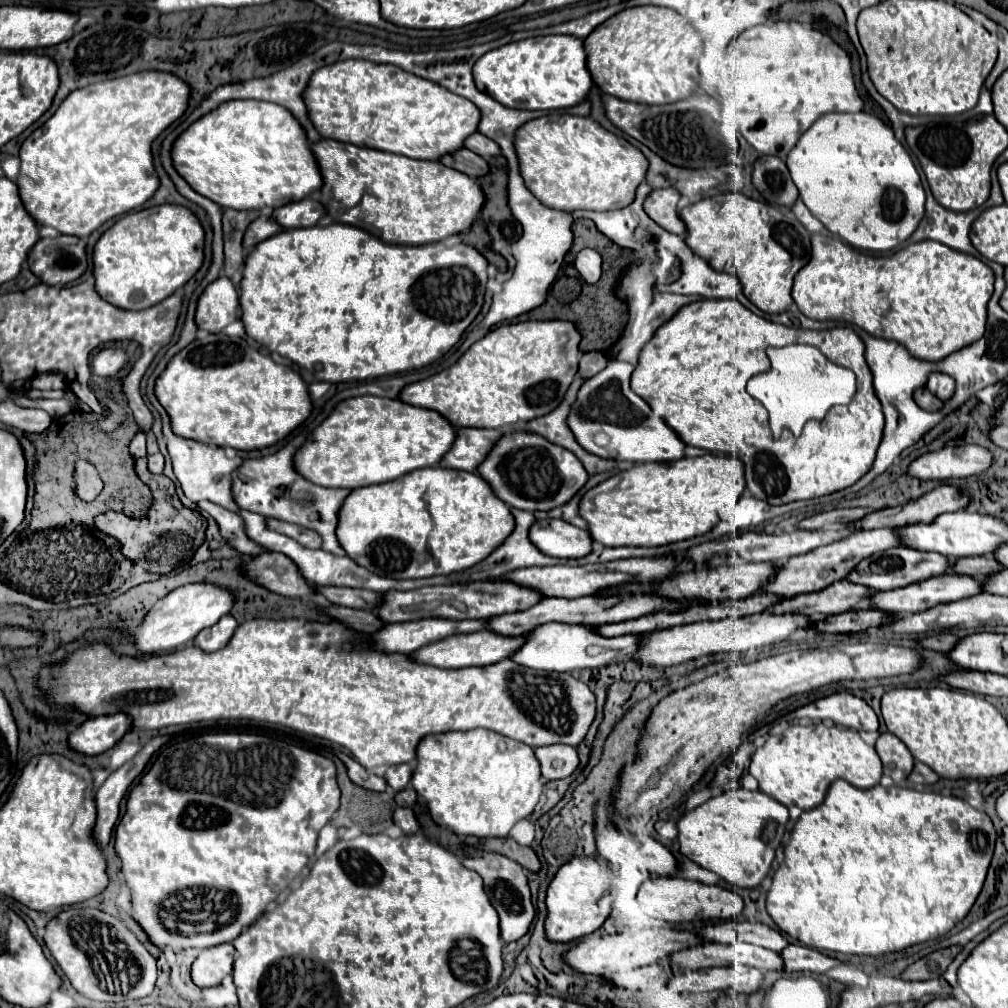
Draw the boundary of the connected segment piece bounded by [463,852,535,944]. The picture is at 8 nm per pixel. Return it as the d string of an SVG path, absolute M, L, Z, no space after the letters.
M491 852L483 854L483 858L467 858L463 864L467 868L475 870L483 878L489 902L499 914L501 940L509 944L509 942L517 942L521 936L525 936L529 932L533 918L535 918L535 908L533 908L533 902L531 902L529 882L527 882L523 868L515 860L511 860L503 854L491 854Z

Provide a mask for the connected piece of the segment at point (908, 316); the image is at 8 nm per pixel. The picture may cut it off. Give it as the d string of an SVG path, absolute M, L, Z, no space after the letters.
M821 234L811 236L811 258L793 284L793 302L811 320L845 320L871 336L903 344L919 360L941 360L985 332L993 270L979 258L923 240L893 256L869 256Z

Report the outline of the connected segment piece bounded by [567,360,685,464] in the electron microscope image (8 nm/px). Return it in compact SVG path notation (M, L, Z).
M611 360L595 378L583 382L577 400L571 406L567 426L573 430L577 444L593 456L615 462L671 462L683 458L685 444L679 436L655 416L653 410L629 388L633 364Z

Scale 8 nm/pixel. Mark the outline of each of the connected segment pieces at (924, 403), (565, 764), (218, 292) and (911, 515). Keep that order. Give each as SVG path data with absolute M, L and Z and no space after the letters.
M925 388L915 390L915 402L917 402L923 410L939 410L939 408L943 406L943 402L941 402L937 396L933 396L929 390L925 390Z
M565 744L537 748L535 756L541 762L543 778L547 778L547 780L569 778L579 766L577 750L571 748L571 746L565 746Z
M227 276L213 280L197 300L195 324L207 332L221 332L233 318L239 306L235 286Z
M939 486L915 502L871 512L867 514L867 518L861 518L859 522L853 522L849 526L859 526L859 530L873 530L873 528L897 528L913 522L933 522L935 516L943 512L965 510L967 504L969 500L955 486Z

